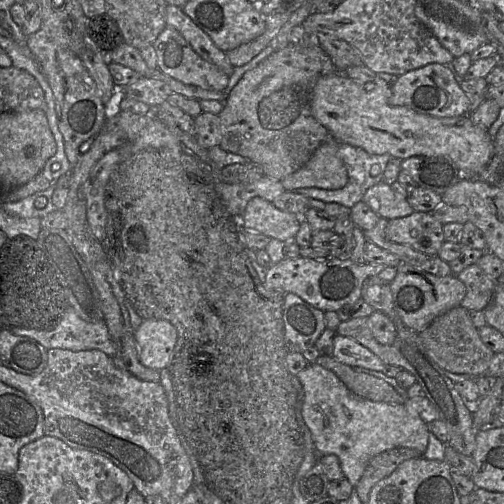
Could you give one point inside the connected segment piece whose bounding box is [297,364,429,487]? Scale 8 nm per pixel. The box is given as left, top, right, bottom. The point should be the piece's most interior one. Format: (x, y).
(355, 430)

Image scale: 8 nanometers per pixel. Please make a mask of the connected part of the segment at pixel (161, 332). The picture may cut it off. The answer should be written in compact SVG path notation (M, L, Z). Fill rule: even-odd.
M144 319L134 332L140 362L151 369L168 369L177 344L177 330L168 321Z

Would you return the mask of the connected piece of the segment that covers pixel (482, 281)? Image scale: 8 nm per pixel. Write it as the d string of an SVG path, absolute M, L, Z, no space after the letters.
M476 264L469 265L455 276L466 287L466 295L460 306L468 311L484 311L492 299L497 282L489 278Z

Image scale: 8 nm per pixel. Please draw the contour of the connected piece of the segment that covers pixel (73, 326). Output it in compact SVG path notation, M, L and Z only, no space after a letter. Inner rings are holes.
M70 307L51 330L11 328L12 333L38 342L46 350L61 348L71 351L99 350L110 357L117 355L116 346L104 320L87 322Z

